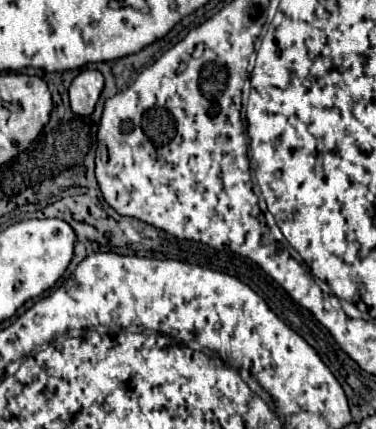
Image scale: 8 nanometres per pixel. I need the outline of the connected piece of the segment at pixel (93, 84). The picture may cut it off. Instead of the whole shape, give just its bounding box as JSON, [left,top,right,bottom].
[68,69,104,117]

